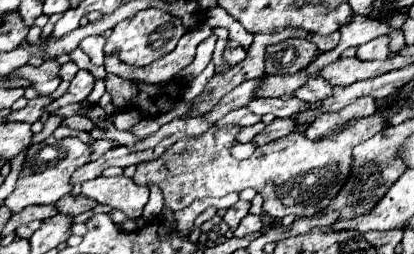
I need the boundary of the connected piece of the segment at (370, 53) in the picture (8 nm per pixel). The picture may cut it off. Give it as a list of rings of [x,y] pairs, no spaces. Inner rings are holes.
[[[378,36],[366,44],[362,44],[358,48],[358,54],[356,58],[358,60],[386,60],[390,56],[390,50],[388,50],[388,44],[390,44],[390,36]]]

